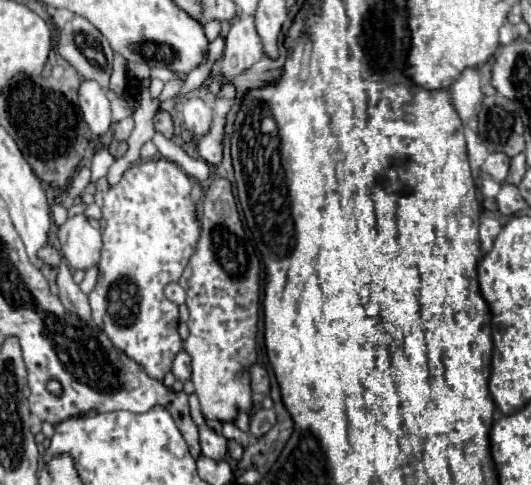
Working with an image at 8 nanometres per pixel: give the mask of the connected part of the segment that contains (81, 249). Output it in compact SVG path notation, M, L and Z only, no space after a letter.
M83 214L67 218L67 222L59 226L59 242L61 242L61 248L63 248L65 260L69 262L69 266L73 270L89 270L89 268L99 266L101 246L103 246L103 242L101 242L101 230L97 230L95 226L91 226Z

